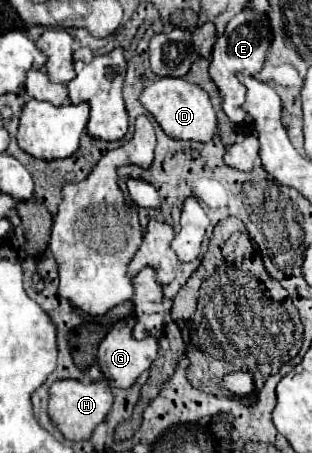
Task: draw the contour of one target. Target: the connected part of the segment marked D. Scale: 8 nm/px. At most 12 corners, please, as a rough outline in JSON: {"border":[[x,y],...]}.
{"border":[[158,78],[140,94],[160,128],[208,142],[216,114],[184,78]]}

